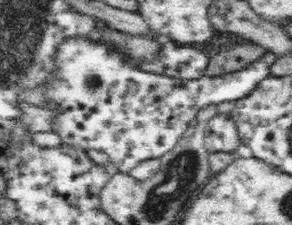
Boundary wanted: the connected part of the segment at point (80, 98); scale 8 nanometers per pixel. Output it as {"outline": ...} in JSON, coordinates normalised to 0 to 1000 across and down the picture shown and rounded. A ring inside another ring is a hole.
{"outline":[[[233,169],[199,213],[199,249],[192,249],[199,320],[164,364],[164,382],[147,378],[147,418],[171,453],[192,453],[205,484],[205,516],[192,533],[185,573],[212,600],[212,636],[274,649],[295,667],[353,671],[370,689],[373,720],[397,733],[411,769],[432,773],[490,716],[545,707],[562,680],[582,676],[634,578],[651,569],[651,547],[688,471],[846,431],[901,347],[925,333],[921,293],[942,258],[945,249],[921,227],[890,267],[829,311],[760,338],[692,338],[671,356],[623,356],[514,329],[452,302],[442,284],[421,284],[421,267],[394,231],[377,231],[332,187],[284,178],[284,169],[274,178]]]}

